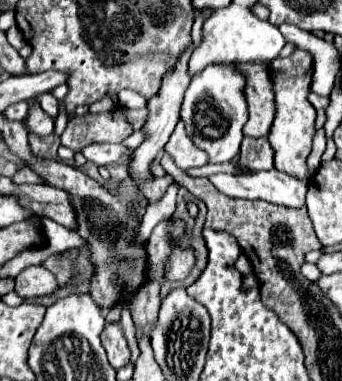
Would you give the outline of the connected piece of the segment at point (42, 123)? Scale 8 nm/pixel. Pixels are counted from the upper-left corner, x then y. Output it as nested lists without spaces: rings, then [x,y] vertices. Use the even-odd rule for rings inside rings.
[[[31,98],[27,102],[29,102],[29,112],[27,112],[27,118],[25,118],[25,126],[35,136],[41,136],[41,138],[49,136],[53,132],[53,118],[49,118],[43,112],[43,108],[37,102],[37,98]]]

